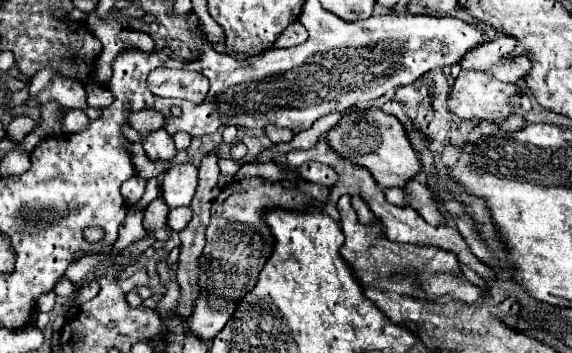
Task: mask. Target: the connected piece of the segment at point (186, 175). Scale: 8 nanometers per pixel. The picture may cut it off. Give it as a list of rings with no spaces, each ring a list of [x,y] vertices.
[[[189,162],[173,164],[163,178],[163,200],[169,208],[191,206],[193,194],[199,184],[197,168]]]

